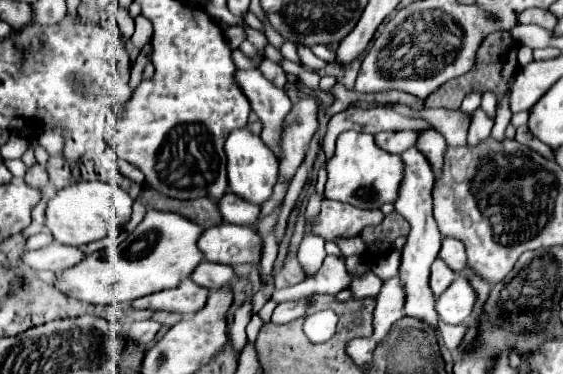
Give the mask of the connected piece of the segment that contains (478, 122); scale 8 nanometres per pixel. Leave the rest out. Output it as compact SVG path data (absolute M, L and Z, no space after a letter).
M477 107L477 111L473 113L471 119L471 127L469 127L469 135L467 135L467 143L469 145L477 145L479 143L479 133L491 133L491 127L494 125L494 119L489 117L481 107Z

